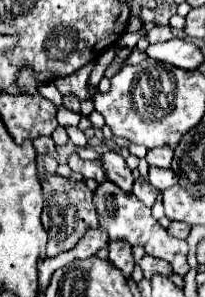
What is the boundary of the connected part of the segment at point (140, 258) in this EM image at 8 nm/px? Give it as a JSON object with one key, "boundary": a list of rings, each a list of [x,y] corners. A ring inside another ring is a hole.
{"boundary":[[[133,249],[133,257],[135,257],[135,263],[143,269],[145,279],[151,279],[153,275],[163,275],[163,277],[173,275],[173,269],[167,261],[161,261],[157,257],[149,257],[143,249]]]}

